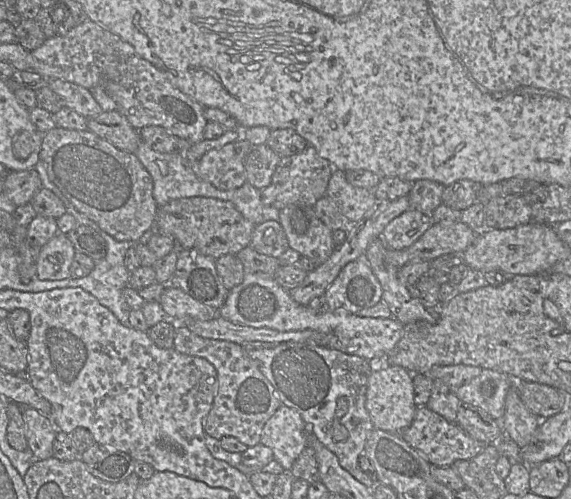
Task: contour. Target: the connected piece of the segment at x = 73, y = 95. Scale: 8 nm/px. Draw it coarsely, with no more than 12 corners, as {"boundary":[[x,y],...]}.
{"boundary":[[52,79],[47,86],[63,106],[86,118],[103,112],[91,92],[78,84]]}

